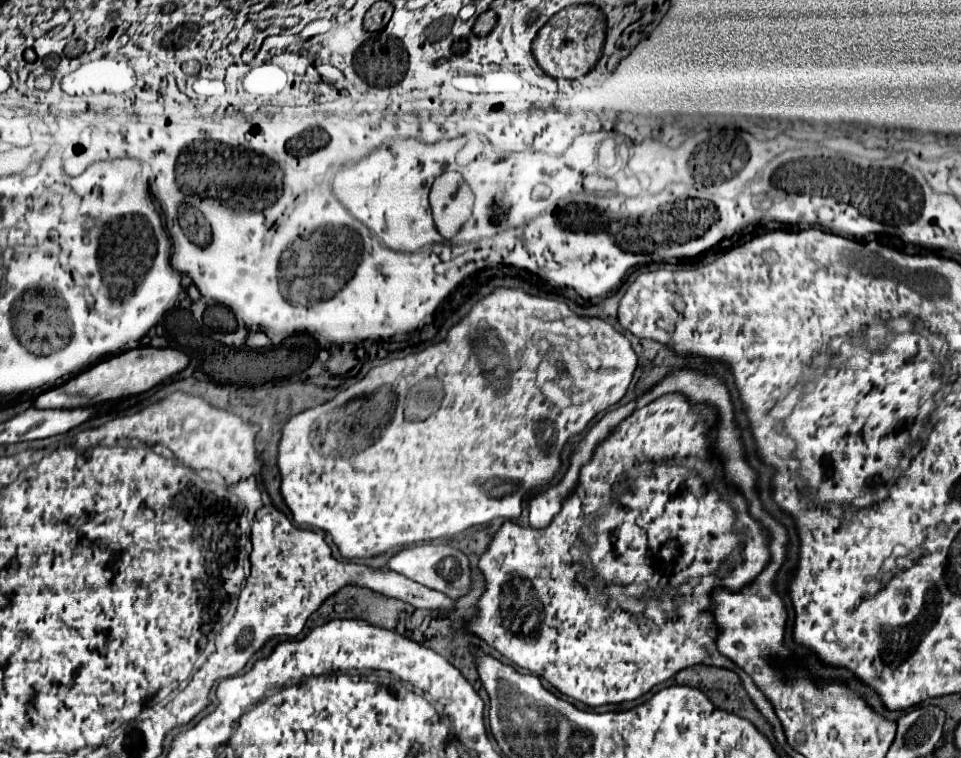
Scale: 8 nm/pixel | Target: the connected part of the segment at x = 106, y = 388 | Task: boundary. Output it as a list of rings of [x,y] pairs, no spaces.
[[[134,348],[134,350],[124,350],[116,356],[110,356],[102,362],[98,362],[96,366],[92,366],[90,370],[84,370],[82,374],[70,378],[68,382],[50,388],[46,392],[42,392],[40,396],[36,396],[34,400],[34,408],[84,408],[84,406],[96,406],[108,400],[120,400],[126,396],[134,396],[140,392],[146,392],[150,388],[154,388],[156,384],[160,384],[162,380],[178,374],[180,370],[184,370],[188,366],[190,358],[174,348]]]

